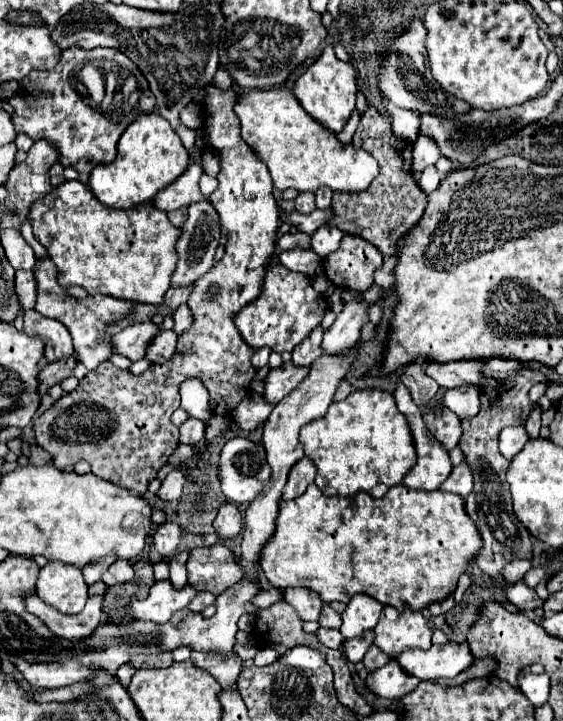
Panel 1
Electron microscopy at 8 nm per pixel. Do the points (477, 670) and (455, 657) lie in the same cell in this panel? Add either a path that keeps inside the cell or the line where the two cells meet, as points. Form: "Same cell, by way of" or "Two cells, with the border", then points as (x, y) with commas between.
Two cells, with the border (437, 681), (439, 679), (453, 679), (456, 676), (459, 676), (461, 672), (469, 668), (474, 663), (475, 658)

